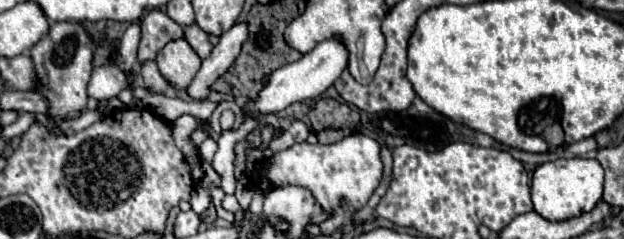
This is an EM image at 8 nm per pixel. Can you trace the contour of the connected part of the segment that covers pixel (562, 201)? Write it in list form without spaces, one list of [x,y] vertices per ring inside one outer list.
[[[560,158],[540,164],[532,176],[534,210],[546,220],[574,218],[586,210],[592,210],[594,202],[602,200],[602,182],[604,182],[604,170],[598,160]]]

